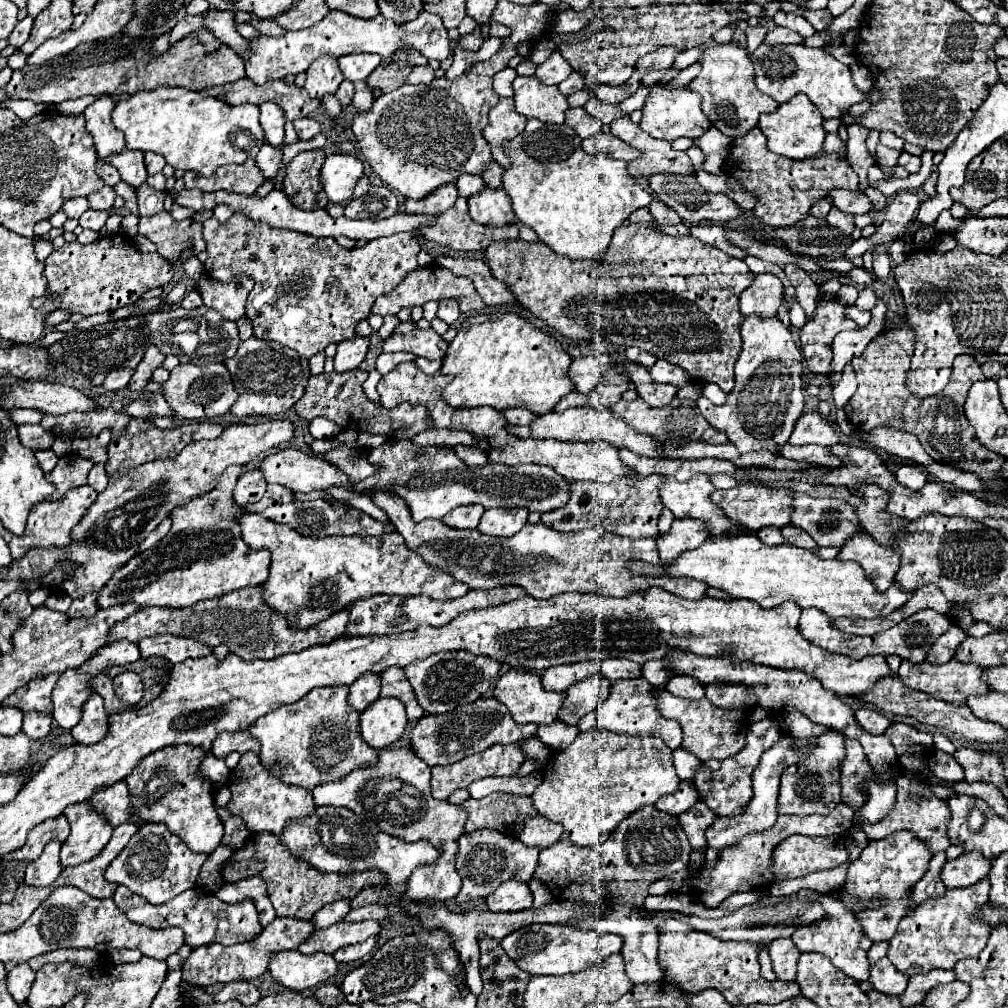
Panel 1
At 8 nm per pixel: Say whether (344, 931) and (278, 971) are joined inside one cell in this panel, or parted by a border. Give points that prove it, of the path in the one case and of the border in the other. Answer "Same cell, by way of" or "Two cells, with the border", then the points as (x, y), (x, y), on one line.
Two cells, with the border (297, 950), (301, 952), (301, 954), (306, 955), (314, 954), (315, 952), (325, 952), (325, 954), (333, 955)

